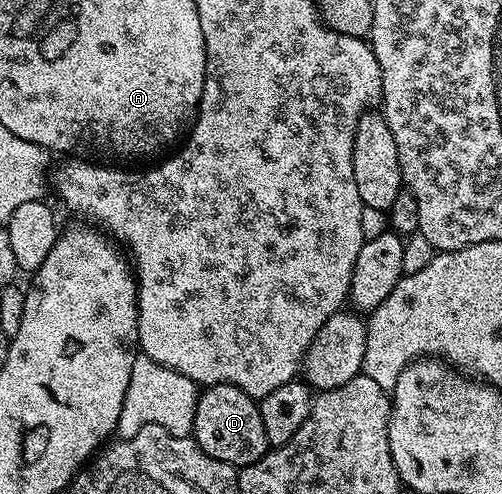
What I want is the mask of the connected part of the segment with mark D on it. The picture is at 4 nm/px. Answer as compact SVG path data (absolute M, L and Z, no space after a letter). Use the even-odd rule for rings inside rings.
M210 385L201 392L192 433L206 455L237 467L262 459L270 448L259 404L233 385Z

